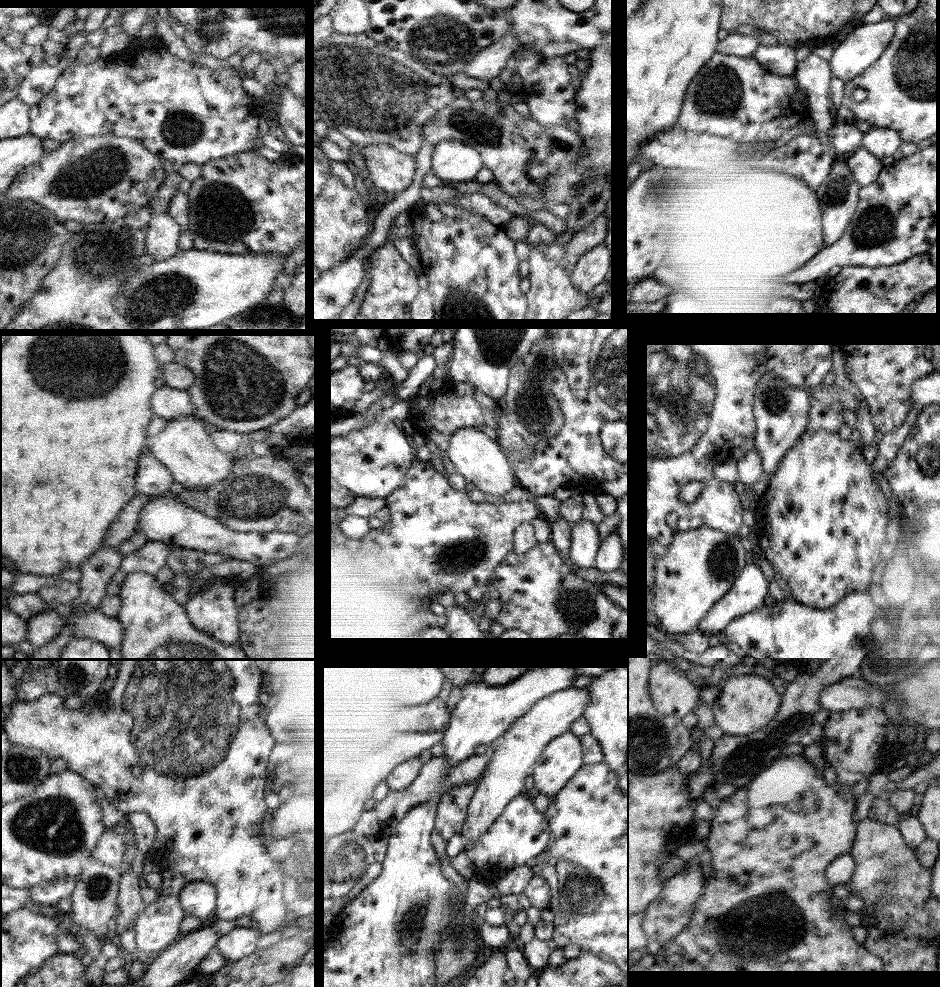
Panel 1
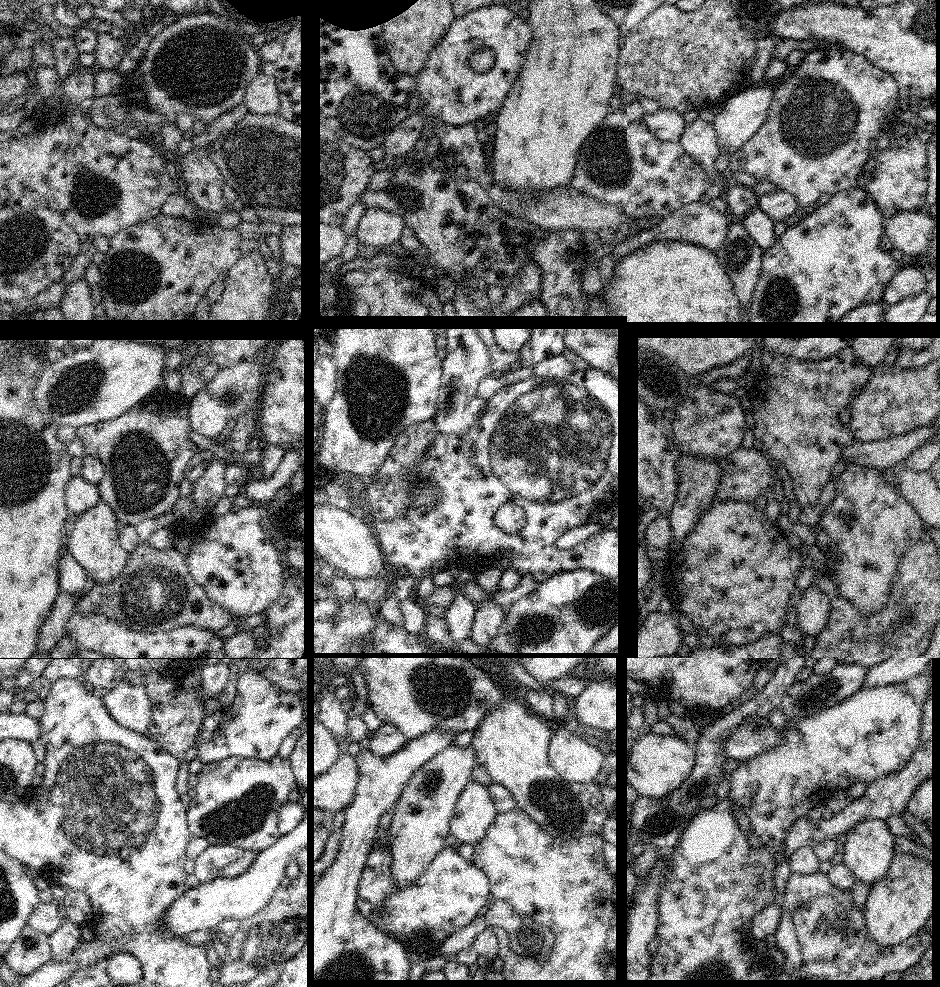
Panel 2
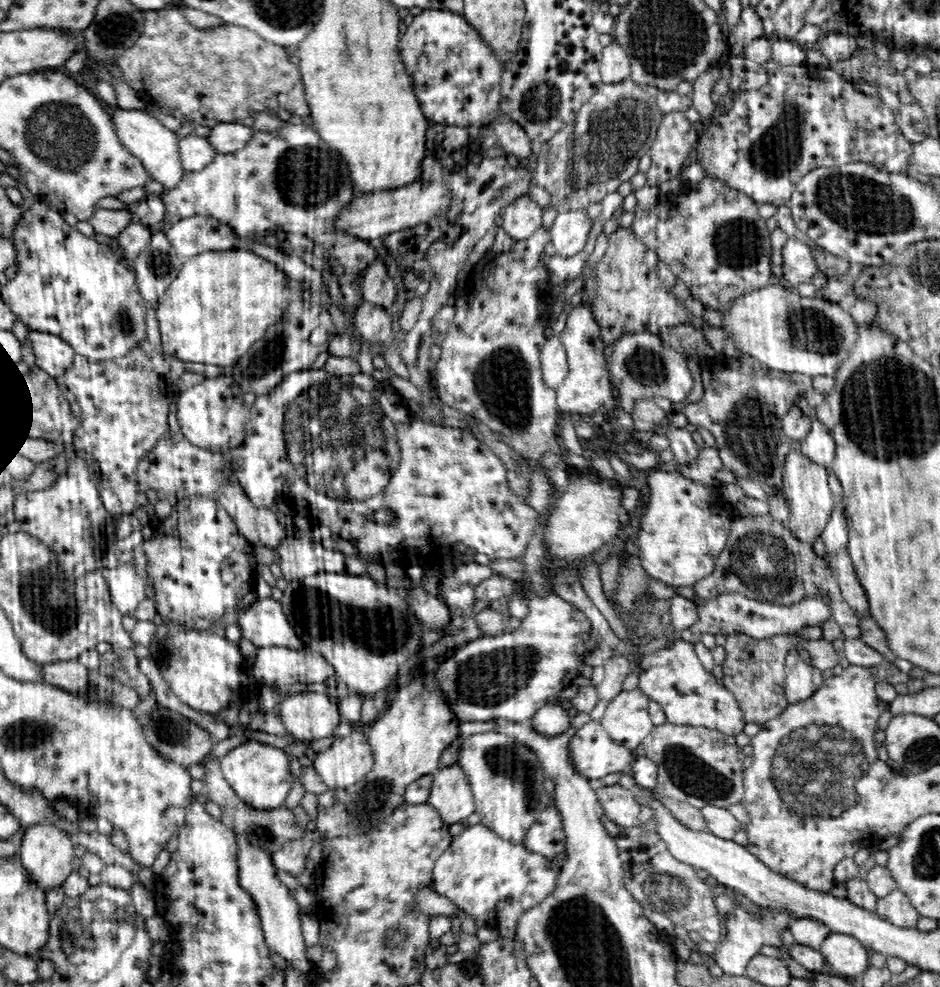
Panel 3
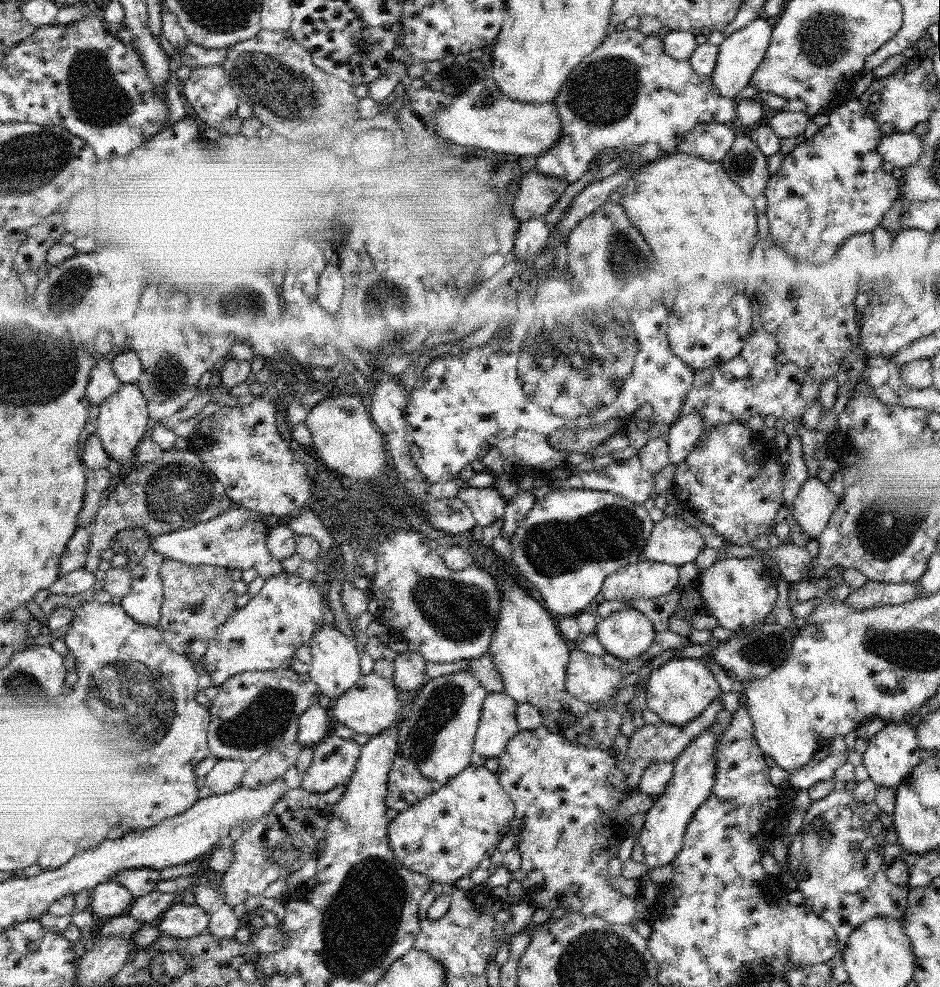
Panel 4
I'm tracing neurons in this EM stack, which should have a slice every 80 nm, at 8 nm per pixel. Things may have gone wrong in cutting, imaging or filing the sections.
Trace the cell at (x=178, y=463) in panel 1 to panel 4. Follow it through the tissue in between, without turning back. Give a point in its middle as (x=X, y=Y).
(x=122, y=422)

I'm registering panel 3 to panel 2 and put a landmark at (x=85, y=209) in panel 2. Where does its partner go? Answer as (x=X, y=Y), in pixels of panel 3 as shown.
(x=781, y=174)

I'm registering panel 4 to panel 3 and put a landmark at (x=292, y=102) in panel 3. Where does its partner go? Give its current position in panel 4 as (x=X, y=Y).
(x=624, y=11)

